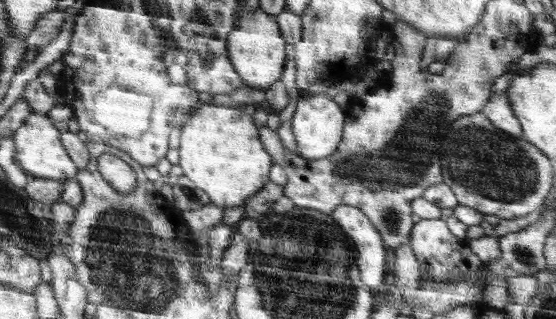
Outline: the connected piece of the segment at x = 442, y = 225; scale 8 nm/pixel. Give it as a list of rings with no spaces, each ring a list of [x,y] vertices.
[[[421,219],[412,228],[410,246],[419,261],[423,279],[451,282],[463,280],[467,275],[476,273],[482,265],[482,261],[469,248],[470,239],[453,235],[447,228],[448,225],[441,219]]]

